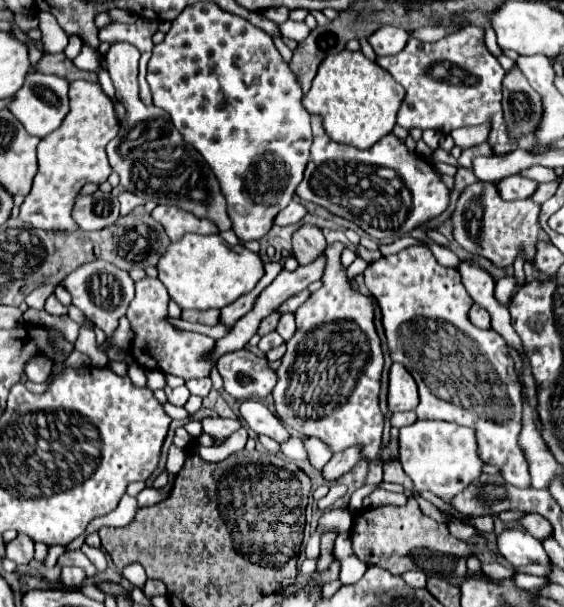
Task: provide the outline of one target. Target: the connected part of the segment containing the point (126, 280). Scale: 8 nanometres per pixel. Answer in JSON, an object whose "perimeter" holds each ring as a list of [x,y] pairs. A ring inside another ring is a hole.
{"perimeter":[[[95,260],[95,262],[79,266],[73,274],[69,274],[69,278],[63,280],[63,286],[71,292],[73,304],[87,318],[91,318],[95,326],[103,328],[107,336],[111,336],[111,332],[117,328],[119,318],[125,316],[129,302],[133,300],[133,294],[135,294],[135,282],[131,280],[131,276],[125,270],[119,270],[117,266],[105,260]]]}

